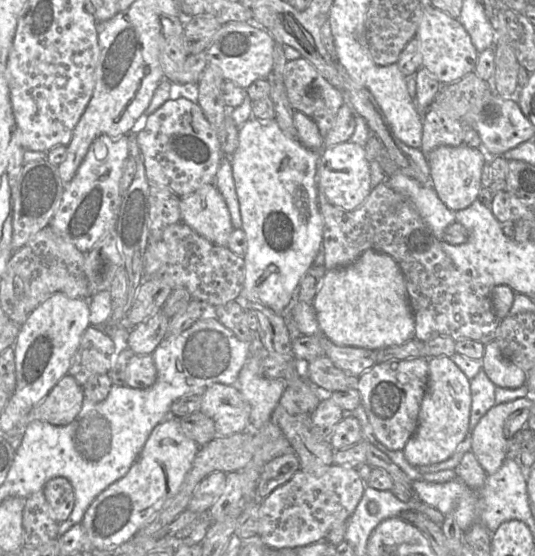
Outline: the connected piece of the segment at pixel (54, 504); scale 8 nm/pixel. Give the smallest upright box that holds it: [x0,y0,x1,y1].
[43,477,75,523]

